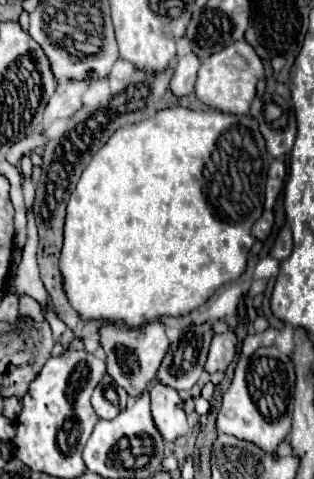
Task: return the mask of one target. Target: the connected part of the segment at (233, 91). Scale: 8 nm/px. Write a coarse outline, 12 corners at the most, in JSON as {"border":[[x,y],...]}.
{"border":[[241,39],[203,61],[195,93],[227,113],[247,113],[265,77]]}

